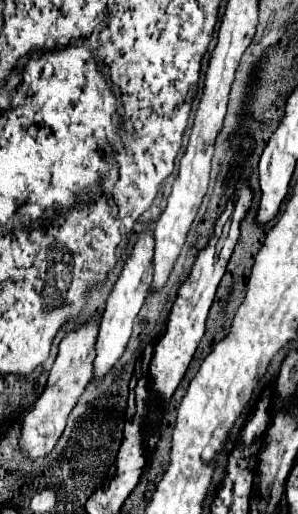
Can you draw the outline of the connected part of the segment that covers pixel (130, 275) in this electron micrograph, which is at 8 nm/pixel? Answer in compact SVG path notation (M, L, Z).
M153 229L149 231L143 231L131 257L127 259L115 287L113 287L113 293L109 295L107 299L107 309L101 317L101 323L99 323L99 337L97 337L97 343L95 343L95 349L97 349L97 357L93 361L93 379L97 383L101 383L107 373L113 369L115 361L121 359L121 355L125 353L125 347L129 343L129 337L131 337L131 327L133 327L133 319L137 317L139 309L143 307L145 303L145 297L149 293L149 287L151 287L151 281L153 281L153 247L155 247L155 241L153 241Z

